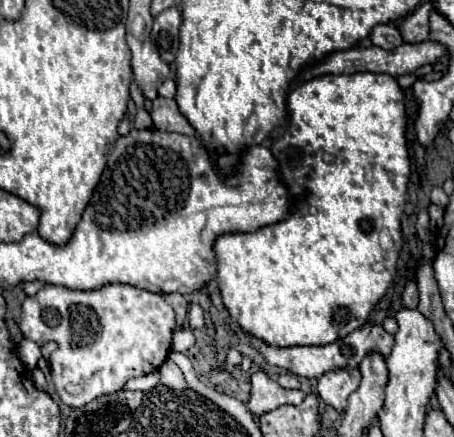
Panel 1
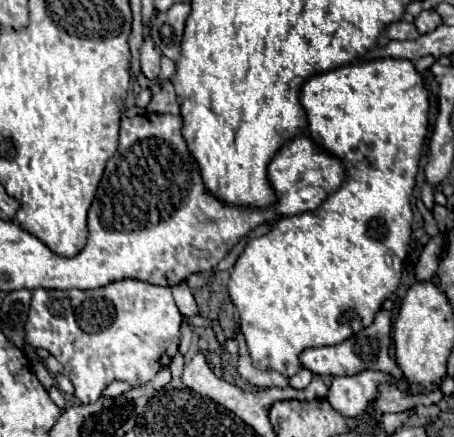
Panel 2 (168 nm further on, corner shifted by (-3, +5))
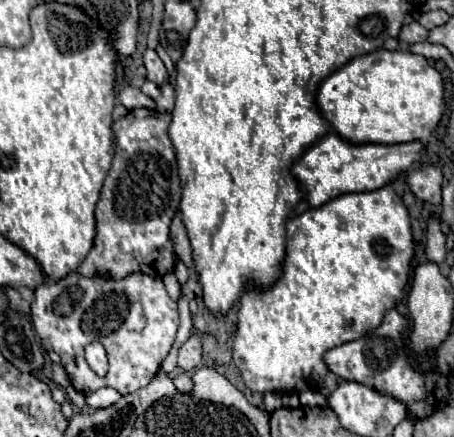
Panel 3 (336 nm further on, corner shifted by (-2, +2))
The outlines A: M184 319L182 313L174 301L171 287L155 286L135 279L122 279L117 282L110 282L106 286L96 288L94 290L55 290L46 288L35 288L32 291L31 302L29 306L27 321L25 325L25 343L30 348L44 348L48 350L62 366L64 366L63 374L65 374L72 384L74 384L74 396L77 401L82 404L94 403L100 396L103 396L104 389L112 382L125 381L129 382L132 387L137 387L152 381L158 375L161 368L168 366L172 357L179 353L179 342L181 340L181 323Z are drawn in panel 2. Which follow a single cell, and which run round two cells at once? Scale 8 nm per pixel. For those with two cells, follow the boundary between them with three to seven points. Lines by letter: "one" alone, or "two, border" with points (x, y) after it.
A: one

